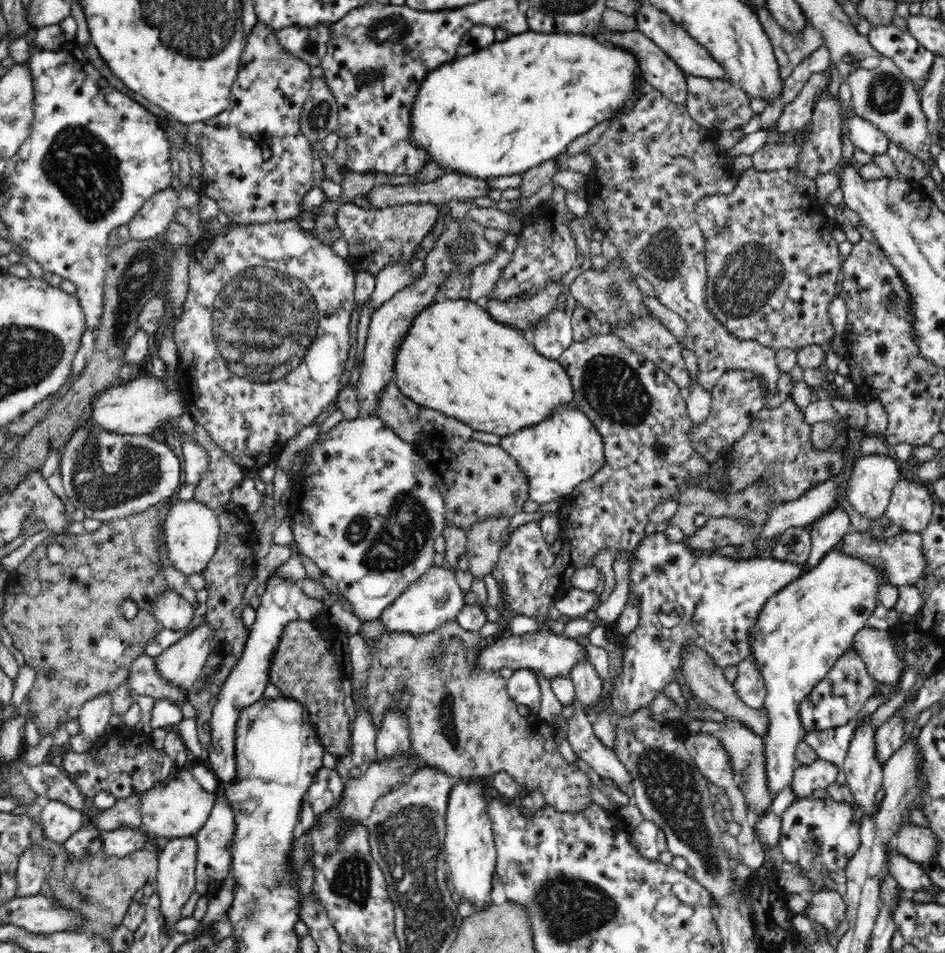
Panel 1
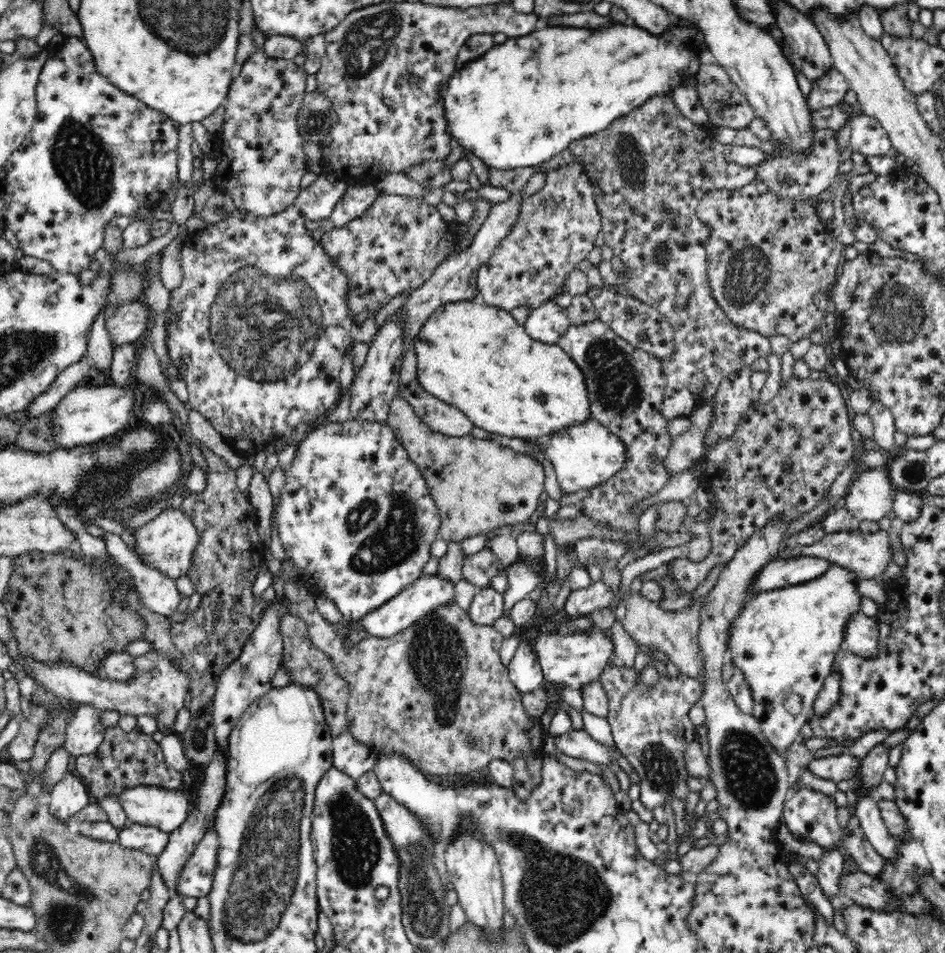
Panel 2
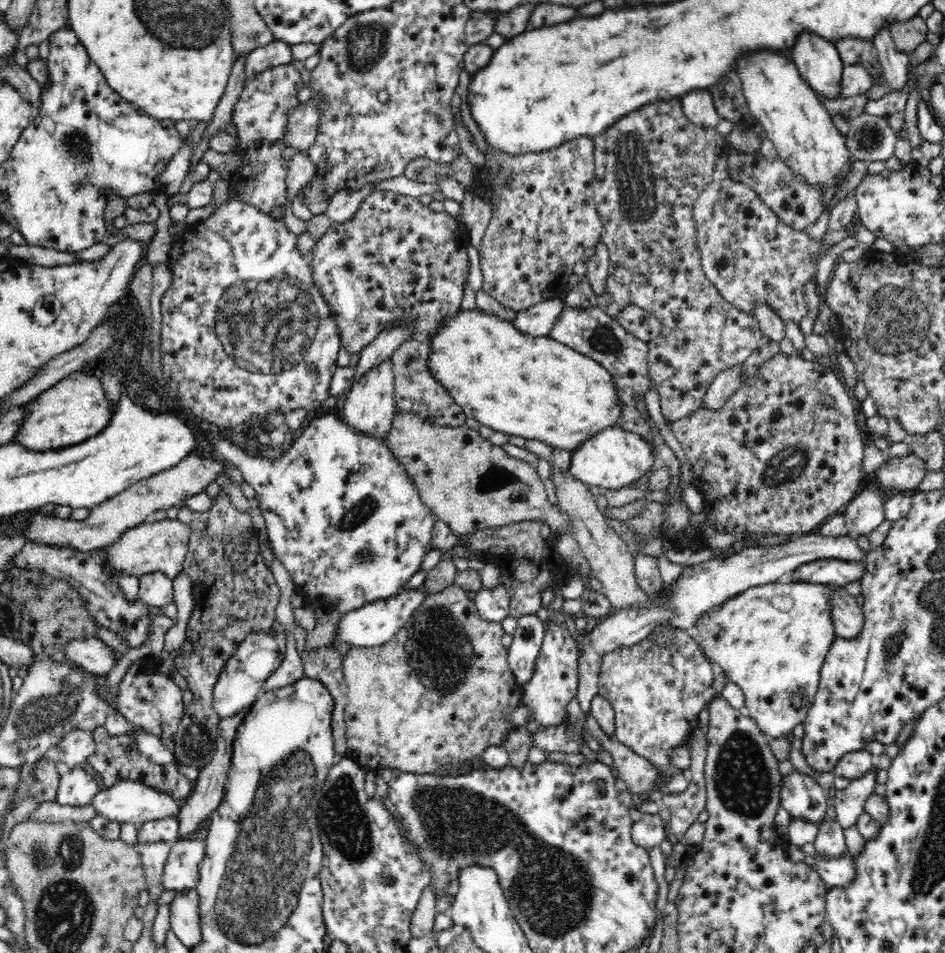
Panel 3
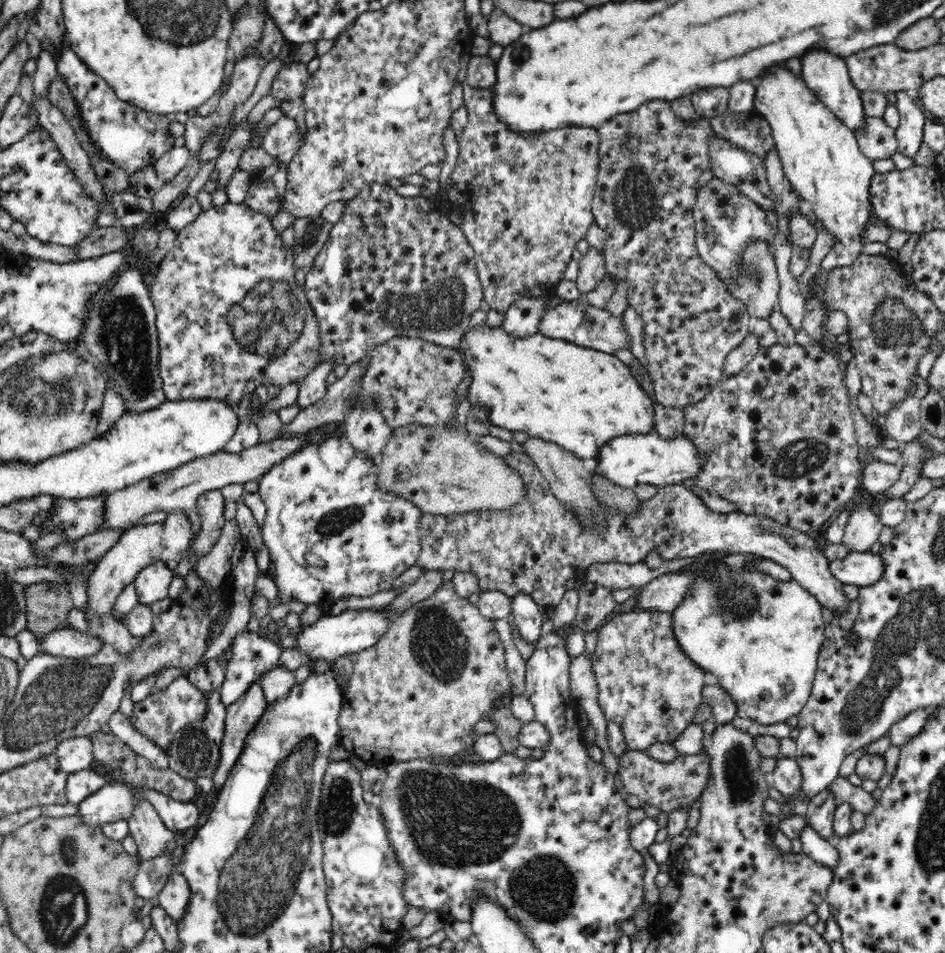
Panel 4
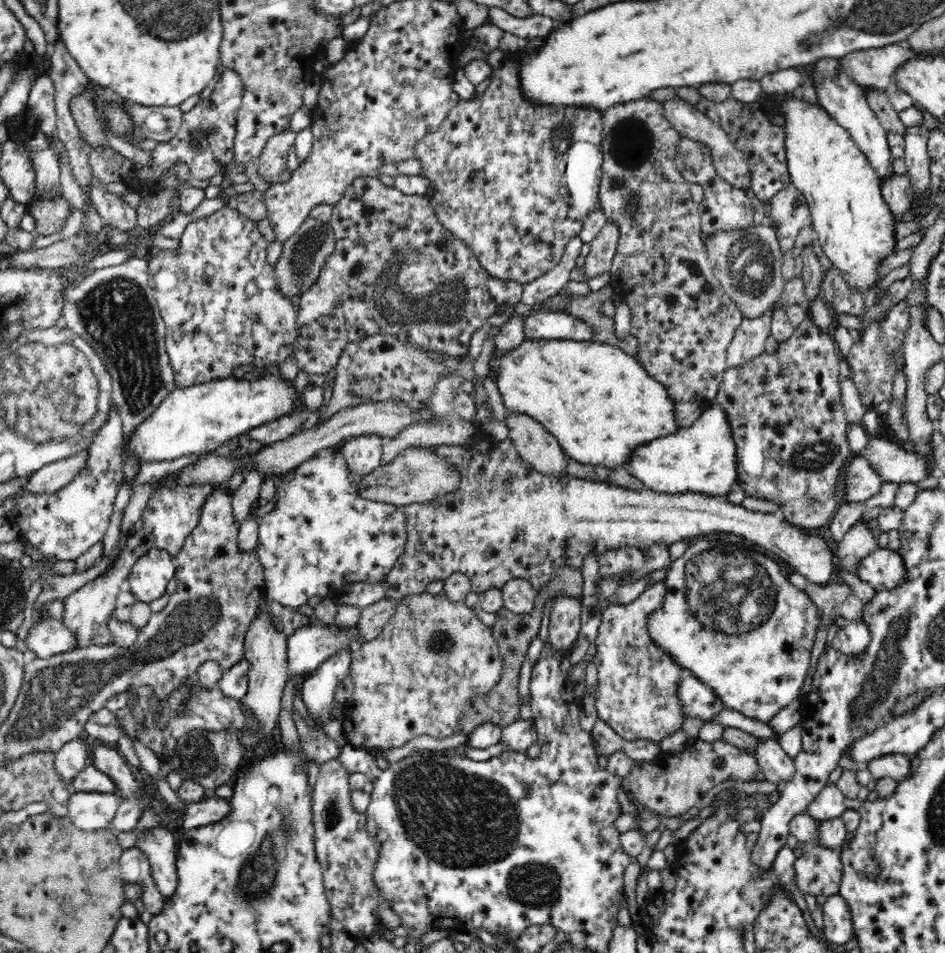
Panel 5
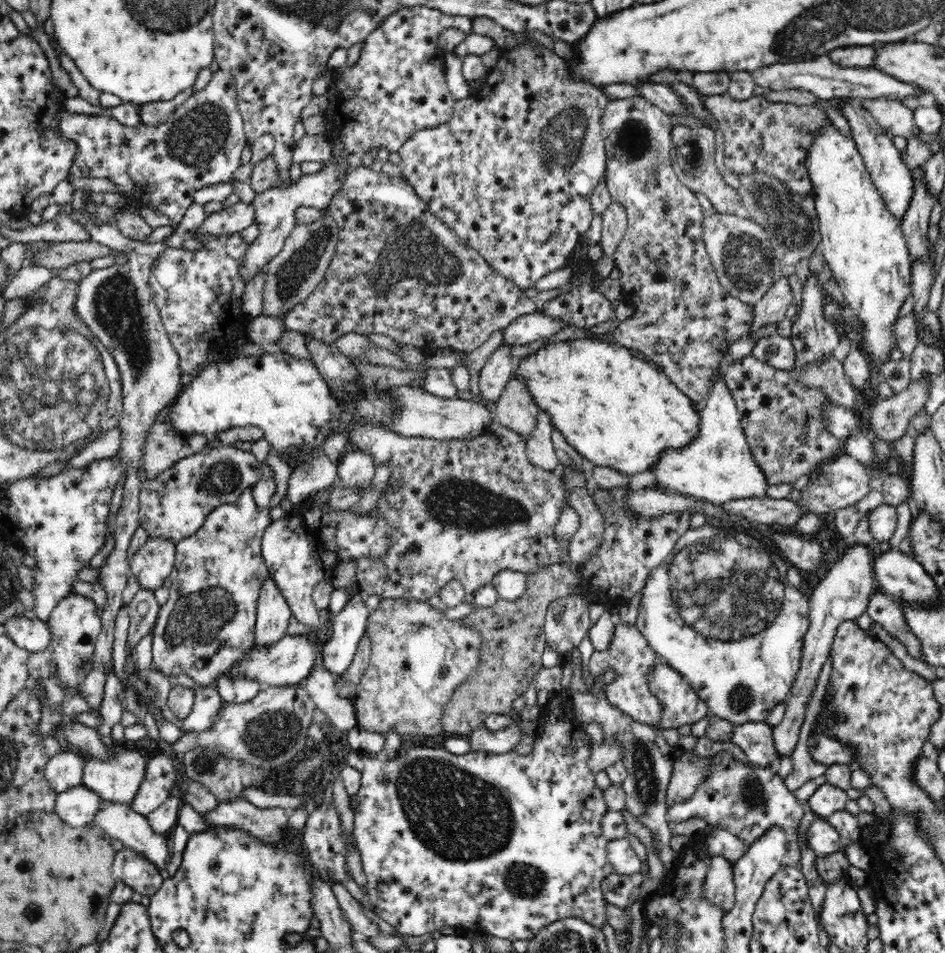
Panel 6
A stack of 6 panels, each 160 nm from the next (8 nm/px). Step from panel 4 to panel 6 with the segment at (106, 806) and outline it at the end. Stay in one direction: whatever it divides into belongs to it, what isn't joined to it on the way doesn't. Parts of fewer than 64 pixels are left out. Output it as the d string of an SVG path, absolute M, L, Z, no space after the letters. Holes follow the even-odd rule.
M83 785L73 786L56 794L53 812L70 826L92 825L102 800L98 793Z

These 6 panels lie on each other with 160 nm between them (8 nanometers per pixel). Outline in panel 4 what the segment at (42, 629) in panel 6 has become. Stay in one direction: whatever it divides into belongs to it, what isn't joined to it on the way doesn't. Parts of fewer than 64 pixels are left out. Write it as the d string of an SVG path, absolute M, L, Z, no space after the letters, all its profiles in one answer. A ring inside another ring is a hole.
M58 628L39 643L41 652L68 658L84 658L94 656L103 647L102 641L76 629Z

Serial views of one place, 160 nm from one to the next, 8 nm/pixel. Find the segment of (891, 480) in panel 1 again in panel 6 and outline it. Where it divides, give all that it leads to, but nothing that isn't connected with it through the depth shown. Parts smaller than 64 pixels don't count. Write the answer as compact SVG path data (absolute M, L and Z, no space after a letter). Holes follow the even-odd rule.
M855 543L850 548L845 549L842 558L828 570L826 576L814 588L814 592L809 598L809 627L804 634L800 668L788 697L785 699L787 707L782 723L773 729L774 747L776 747L778 757L791 755L796 748L800 729L804 723L808 698L812 694L812 688L816 684L824 662L830 655L837 626L846 620L855 620L866 612L868 601L870 601L870 596L876 587L870 548L871 546Z

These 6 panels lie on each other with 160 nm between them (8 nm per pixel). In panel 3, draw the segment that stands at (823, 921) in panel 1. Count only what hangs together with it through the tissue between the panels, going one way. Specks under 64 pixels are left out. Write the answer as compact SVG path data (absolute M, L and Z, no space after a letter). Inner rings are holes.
M832 816L820 822L814 843L815 854L823 858L840 858L847 855L843 828Z

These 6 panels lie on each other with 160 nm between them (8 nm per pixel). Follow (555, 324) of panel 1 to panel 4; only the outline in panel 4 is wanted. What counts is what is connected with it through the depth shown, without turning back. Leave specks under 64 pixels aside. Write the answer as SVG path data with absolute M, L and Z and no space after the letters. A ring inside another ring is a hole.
M524 297L514 301L514 304L504 313L502 329L512 336L525 337L538 333L538 324L546 307L544 297Z

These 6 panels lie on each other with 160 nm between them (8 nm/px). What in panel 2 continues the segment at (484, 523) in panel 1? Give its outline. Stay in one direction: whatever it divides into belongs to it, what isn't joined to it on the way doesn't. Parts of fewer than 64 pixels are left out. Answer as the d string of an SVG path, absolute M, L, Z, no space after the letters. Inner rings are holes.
M488 547L476 554L466 556L463 562L463 579L478 589L489 587L492 578L502 568L501 561Z

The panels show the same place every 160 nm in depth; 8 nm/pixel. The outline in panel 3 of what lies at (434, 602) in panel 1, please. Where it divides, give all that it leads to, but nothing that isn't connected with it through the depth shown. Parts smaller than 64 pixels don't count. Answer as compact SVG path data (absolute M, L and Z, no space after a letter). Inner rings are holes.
M422 586L412 591L400 589L398 594L391 598L366 603L364 606L358 608L358 610L350 610L350 612L342 614L339 620L338 635L334 639L333 646L338 643L347 642L352 647L372 648L373 646L380 646L382 643L390 641L398 634L398 630L402 630L413 613L428 596L430 595L422 591Z

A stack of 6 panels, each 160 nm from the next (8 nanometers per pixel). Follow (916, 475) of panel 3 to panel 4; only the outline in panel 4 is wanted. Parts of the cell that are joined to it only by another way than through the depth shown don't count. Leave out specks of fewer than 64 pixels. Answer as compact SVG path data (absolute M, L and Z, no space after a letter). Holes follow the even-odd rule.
M878 460L867 461L861 479L862 490L872 496L888 491L900 479L901 469L900 464L885 464Z

